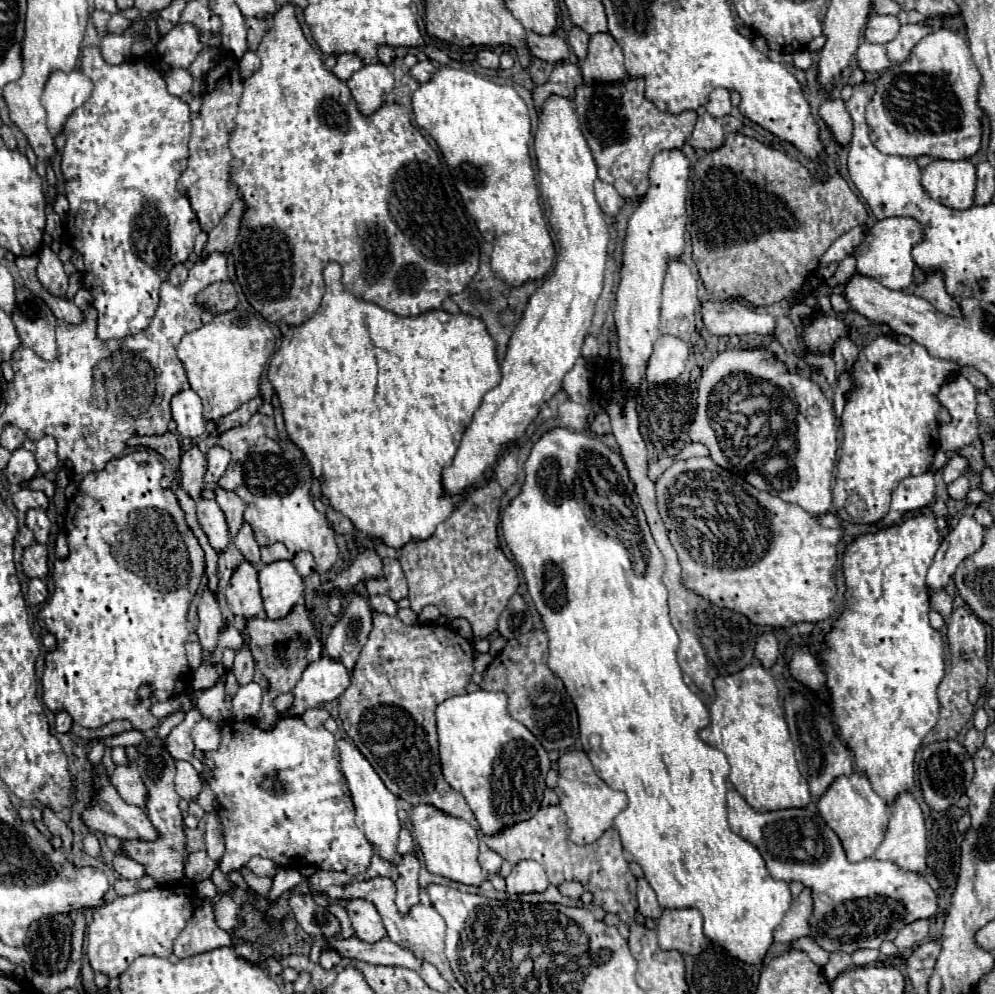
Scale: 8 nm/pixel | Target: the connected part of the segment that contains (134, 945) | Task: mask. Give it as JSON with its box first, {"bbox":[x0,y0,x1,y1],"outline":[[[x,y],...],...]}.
{"bbox":[86,885,196,977],"outline":[[[192,885],[178,887],[154,887],[148,891],[138,891],[134,895],[118,897],[94,909],[92,923],[86,929],[86,955],[90,967],[96,973],[108,977],[122,975],[128,965],[140,955],[158,955],[168,959],[172,955],[174,939],[192,919],[196,905],[196,891]]]}

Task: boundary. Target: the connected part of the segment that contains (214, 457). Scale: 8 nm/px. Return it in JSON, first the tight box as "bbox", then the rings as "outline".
{"bbox":[206,445,230,487],"outline":[[[216,445],[206,453],[206,461],[208,461],[208,471],[206,471],[206,483],[208,487],[214,487],[218,483],[218,479],[226,473],[228,463],[230,463],[230,451],[226,451],[224,447]]]}

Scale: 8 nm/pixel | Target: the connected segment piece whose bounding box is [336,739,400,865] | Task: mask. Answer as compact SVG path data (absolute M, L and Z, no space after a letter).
M338 739L338 751L340 751L340 763L342 763L342 771L346 775L350 793L352 793L352 801L356 807L356 825L358 829L366 835L368 843L372 843L372 847L378 851L380 859L388 861L388 863L396 863L398 861L398 833L400 833L400 819L396 815L398 811L398 799L386 789L386 785L382 783L382 779L376 775L374 767L366 761L366 757L346 739Z

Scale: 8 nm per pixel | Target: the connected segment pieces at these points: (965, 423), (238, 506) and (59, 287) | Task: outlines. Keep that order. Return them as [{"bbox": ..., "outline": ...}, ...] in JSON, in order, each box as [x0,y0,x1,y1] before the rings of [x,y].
[{"bbox":[940,375,978,453],"outline":[[[962,375],[942,385],[940,403],[950,411],[952,421],[940,427],[940,447],[946,453],[958,453],[978,437],[976,389]]]},{"bbox":[214,485,246,535],"outline":[[[220,485],[214,487],[214,495],[216,495],[214,497],[216,503],[220,505],[220,509],[226,515],[226,521],[228,521],[228,527],[230,527],[230,535],[236,535],[238,529],[240,529],[240,525],[244,523],[242,515],[244,515],[246,503],[234,491],[226,491]]]},{"bbox":[38,245,68,297],"outline":[[[44,245],[40,251],[40,265],[38,265],[38,279],[40,283],[56,297],[66,297],[68,289],[68,275],[64,273],[64,267],[58,259],[58,255]]]}]

